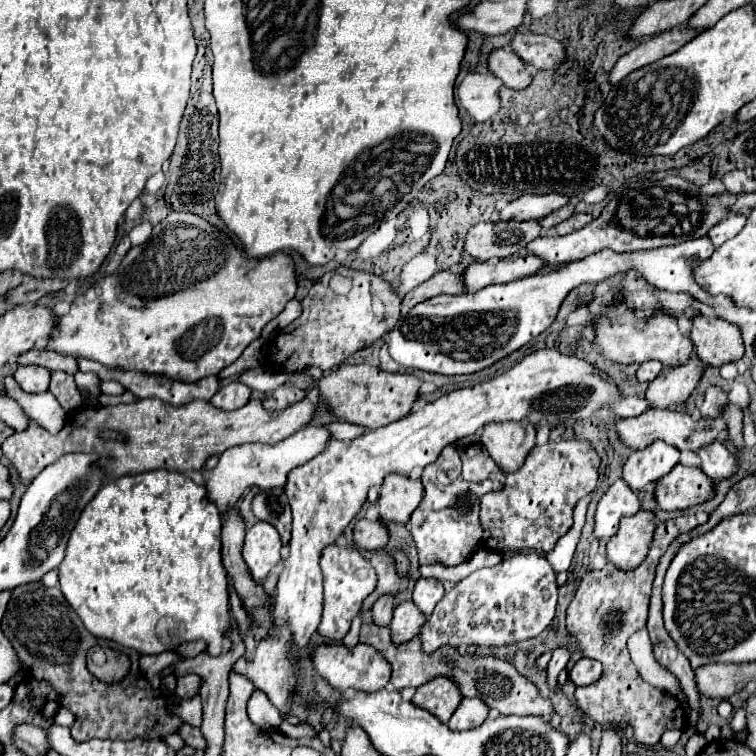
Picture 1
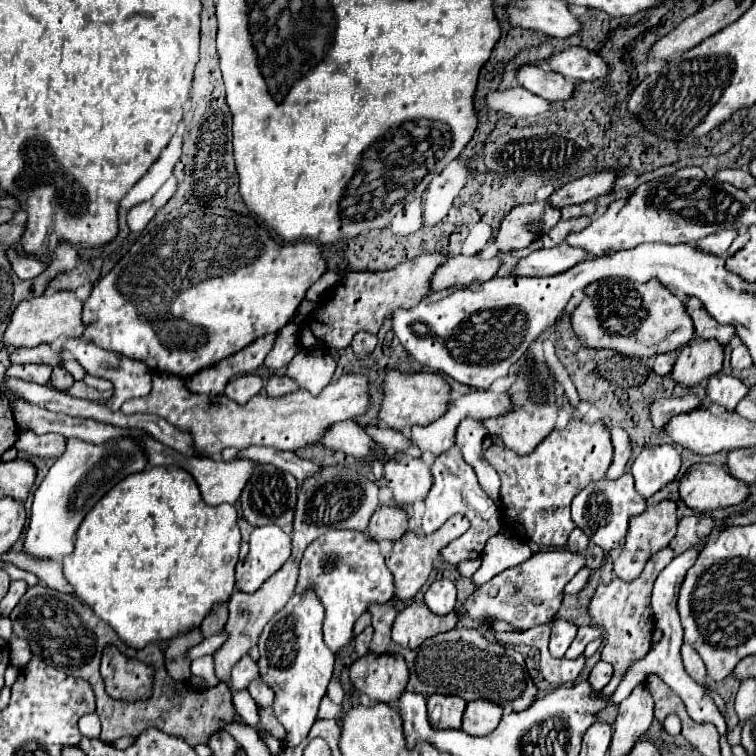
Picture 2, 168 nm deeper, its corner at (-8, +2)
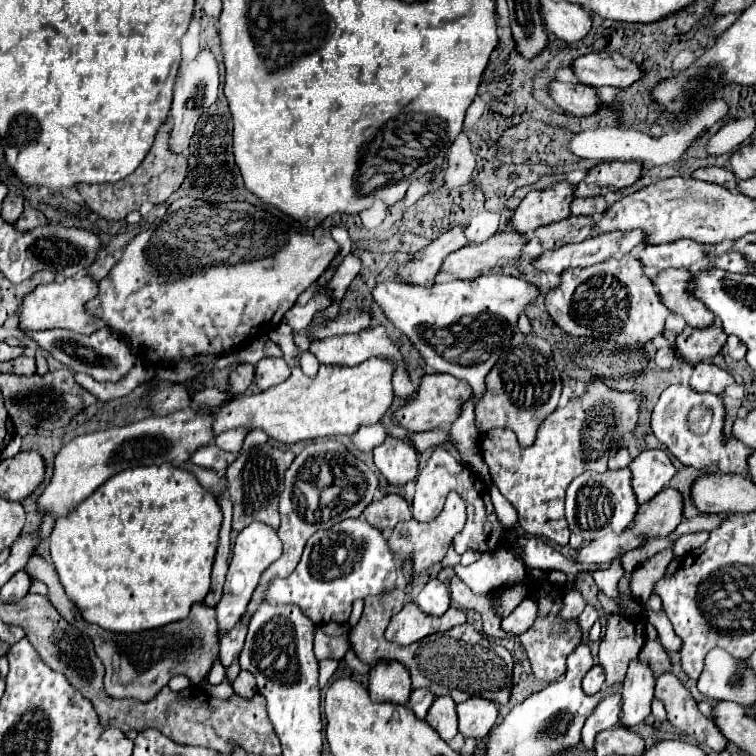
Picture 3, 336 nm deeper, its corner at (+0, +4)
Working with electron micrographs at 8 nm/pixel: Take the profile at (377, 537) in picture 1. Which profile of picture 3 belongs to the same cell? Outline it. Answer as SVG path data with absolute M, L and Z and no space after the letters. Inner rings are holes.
M384 494L372 500L372 504L364 510L364 516L378 530L392 530L398 522L412 518L412 512L400 494Z

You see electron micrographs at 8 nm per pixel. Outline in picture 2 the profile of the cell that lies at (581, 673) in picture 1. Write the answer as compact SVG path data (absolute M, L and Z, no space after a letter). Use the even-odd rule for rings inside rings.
M598 662L594 668L592 668L592 672L590 672L590 676L588 676L588 682L590 682L590 686L598 692L602 686L606 686L608 682L610 682L610 678L612 678L612 666L608 664L608 662Z

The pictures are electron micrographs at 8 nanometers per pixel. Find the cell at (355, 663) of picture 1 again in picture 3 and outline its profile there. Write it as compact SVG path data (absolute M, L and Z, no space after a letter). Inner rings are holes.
M396 660L374 664L368 678L370 696L376 702L396 702L408 704L412 694L410 672L404 664Z

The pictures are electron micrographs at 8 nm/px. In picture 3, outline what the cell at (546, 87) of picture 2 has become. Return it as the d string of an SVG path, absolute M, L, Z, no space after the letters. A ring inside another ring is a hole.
M552 82L550 96L572 116L592 116L604 106L596 88L584 84Z

